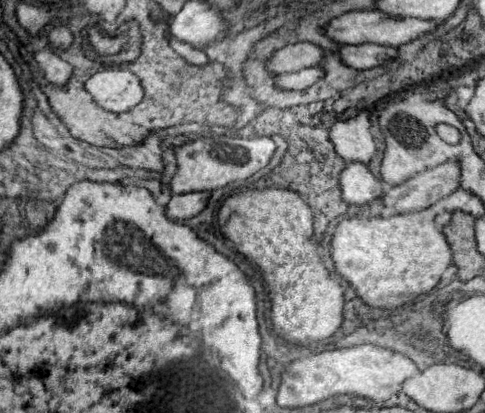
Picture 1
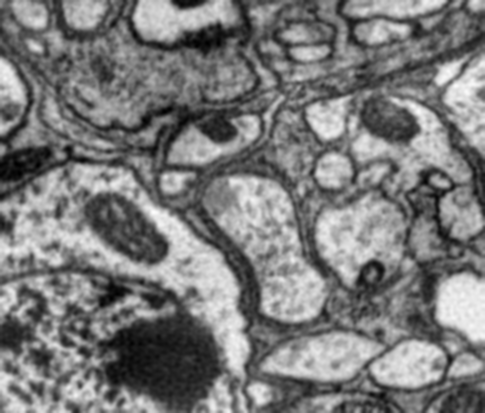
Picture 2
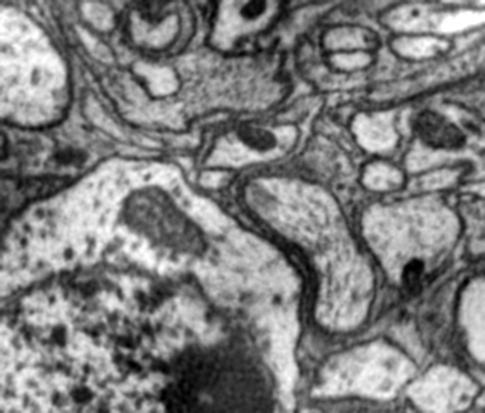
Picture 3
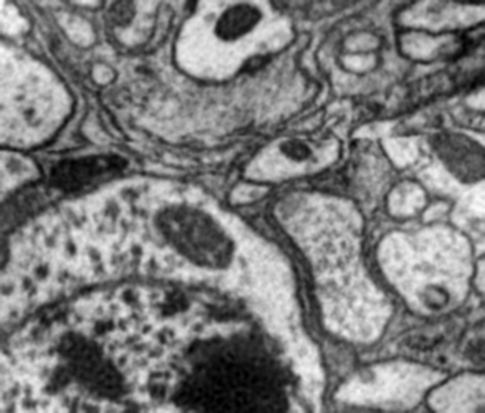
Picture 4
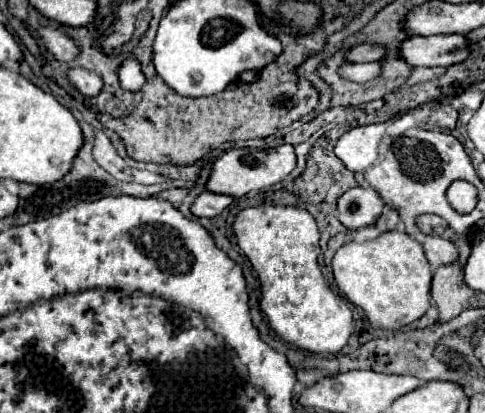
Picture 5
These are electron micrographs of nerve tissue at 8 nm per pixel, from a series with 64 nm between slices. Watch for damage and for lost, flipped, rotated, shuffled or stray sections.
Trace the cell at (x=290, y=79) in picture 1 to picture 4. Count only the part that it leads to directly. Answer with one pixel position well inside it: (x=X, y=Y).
(x=352, y=63)

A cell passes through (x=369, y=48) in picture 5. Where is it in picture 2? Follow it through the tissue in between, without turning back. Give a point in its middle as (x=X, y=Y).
(x=298, y=33)

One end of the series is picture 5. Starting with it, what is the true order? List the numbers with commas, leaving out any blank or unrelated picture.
5, 4, 2, 3, 1

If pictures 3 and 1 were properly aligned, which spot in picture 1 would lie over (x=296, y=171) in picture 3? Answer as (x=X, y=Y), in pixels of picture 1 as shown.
(x=278, y=186)

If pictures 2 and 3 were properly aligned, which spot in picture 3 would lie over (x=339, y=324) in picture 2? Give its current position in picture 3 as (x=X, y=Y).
(x=381, y=338)

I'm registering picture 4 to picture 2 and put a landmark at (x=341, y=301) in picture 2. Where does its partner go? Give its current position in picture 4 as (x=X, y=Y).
(x=402, y=319)

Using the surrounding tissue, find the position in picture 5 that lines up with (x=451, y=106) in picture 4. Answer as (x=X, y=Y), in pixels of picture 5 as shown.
(x=437, y=105)

